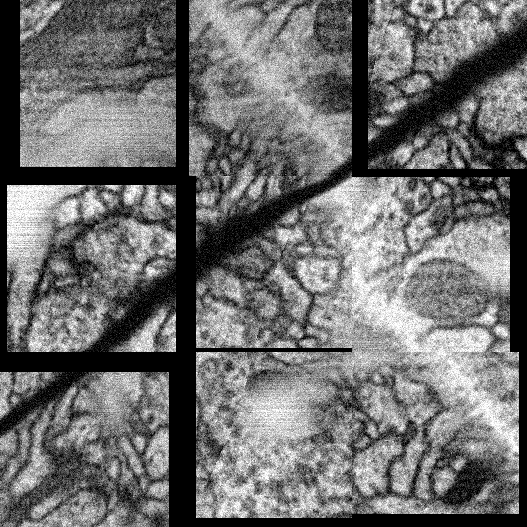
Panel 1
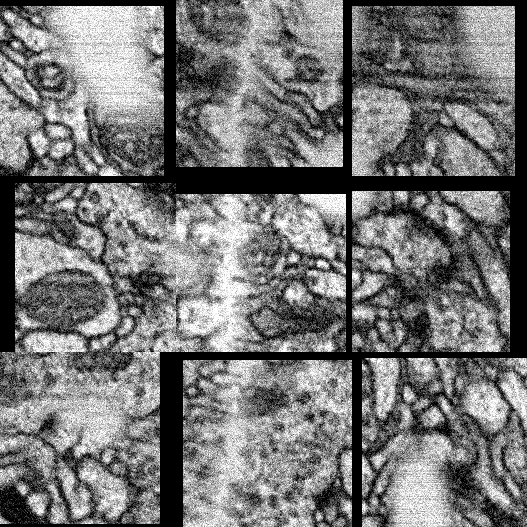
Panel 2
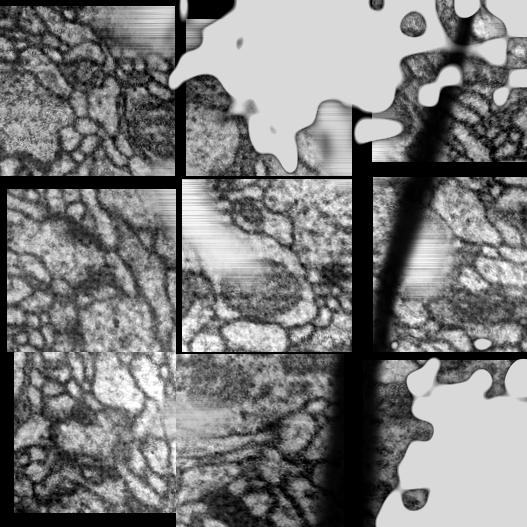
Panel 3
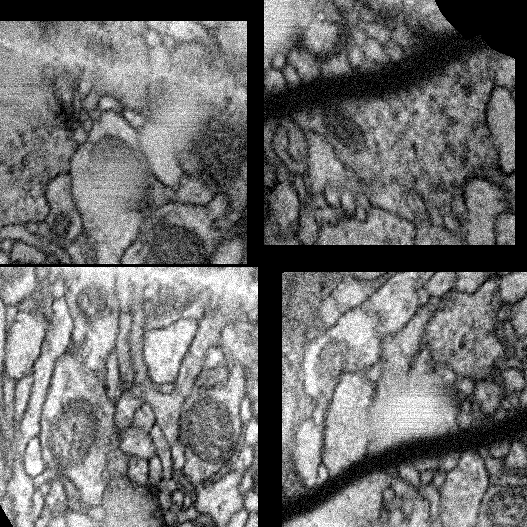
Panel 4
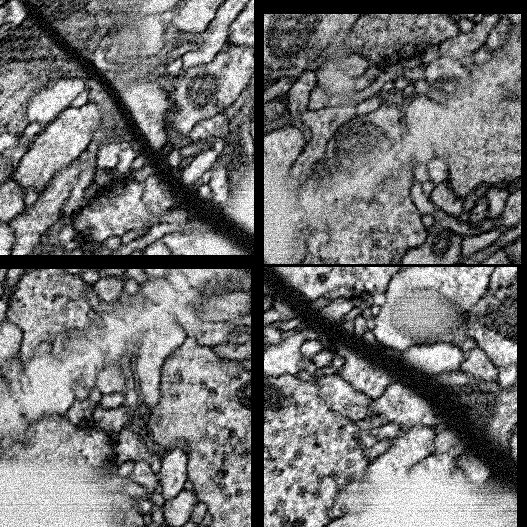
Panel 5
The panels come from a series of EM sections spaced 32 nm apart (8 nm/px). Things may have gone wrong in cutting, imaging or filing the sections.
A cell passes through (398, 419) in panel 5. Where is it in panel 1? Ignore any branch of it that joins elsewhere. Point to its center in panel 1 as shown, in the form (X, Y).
(378, 401)

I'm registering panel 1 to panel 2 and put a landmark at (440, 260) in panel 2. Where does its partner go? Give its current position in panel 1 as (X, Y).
(85, 254)

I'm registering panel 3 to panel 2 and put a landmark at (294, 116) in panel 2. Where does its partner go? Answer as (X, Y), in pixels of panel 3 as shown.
(466, 114)

